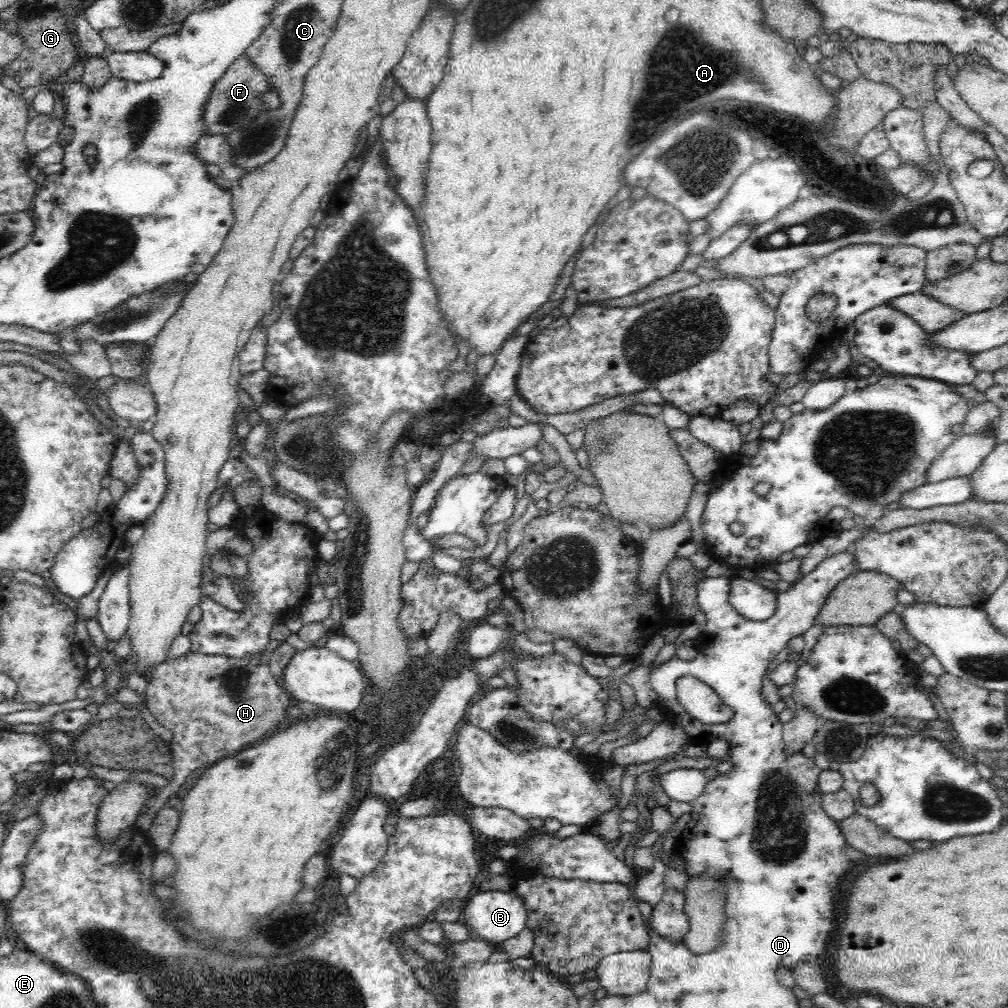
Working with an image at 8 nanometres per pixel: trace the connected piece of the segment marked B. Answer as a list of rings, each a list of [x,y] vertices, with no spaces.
[[[479,891],[468,900],[461,921],[467,925],[475,938],[485,940],[489,944],[504,942],[518,936],[526,928],[527,910],[520,896],[514,892]]]

